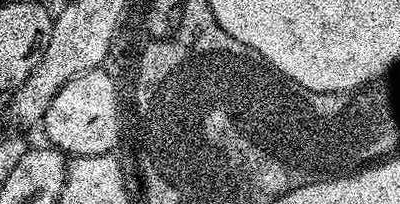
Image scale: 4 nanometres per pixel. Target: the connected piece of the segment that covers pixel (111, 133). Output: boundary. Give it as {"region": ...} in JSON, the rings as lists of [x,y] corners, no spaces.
{"region":[[[101,67],[70,79],[70,83],[66,83],[66,87],[54,95],[54,103],[50,103],[44,116],[42,130],[48,136],[47,144],[51,148],[78,158],[112,153],[121,142],[121,124],[122,106],[118,82]]]}

